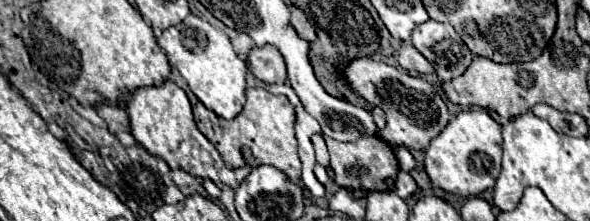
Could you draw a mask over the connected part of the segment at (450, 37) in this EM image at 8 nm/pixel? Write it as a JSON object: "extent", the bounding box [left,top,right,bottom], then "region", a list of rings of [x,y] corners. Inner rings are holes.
{"extent":[411,20,471,80],"region":[[[435,20],[417,24],[411,42],[435,66],[439,80],[457,78],[471,64],[471,52],[451,24]]]}

